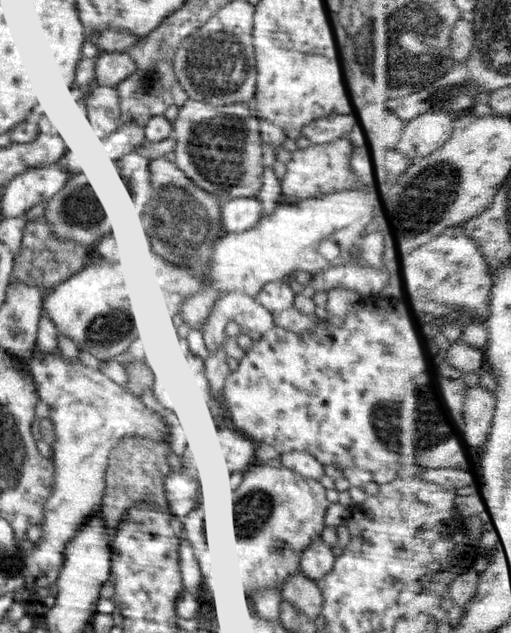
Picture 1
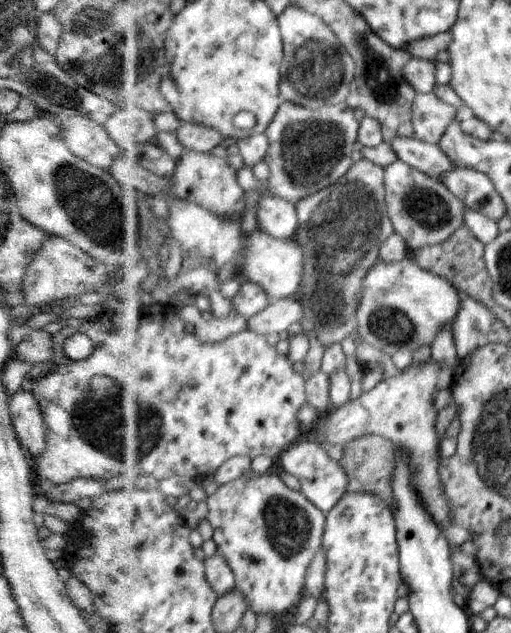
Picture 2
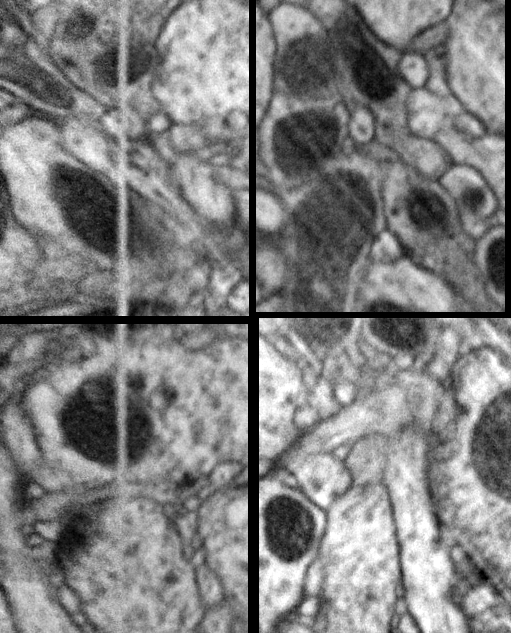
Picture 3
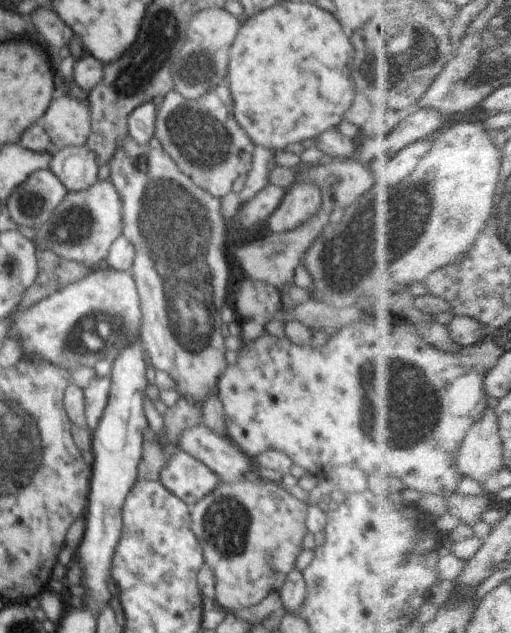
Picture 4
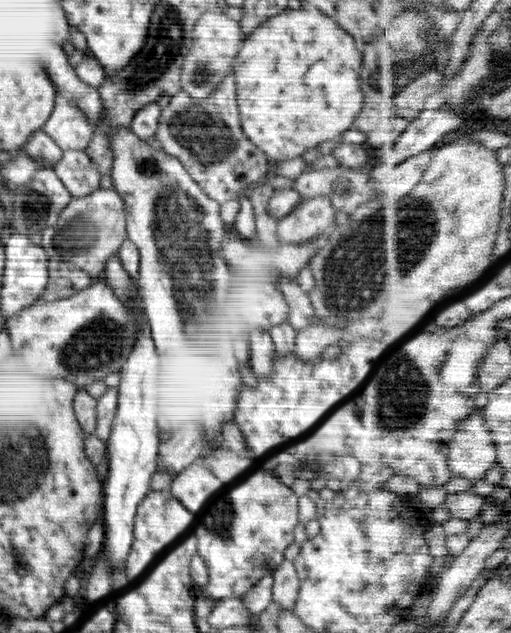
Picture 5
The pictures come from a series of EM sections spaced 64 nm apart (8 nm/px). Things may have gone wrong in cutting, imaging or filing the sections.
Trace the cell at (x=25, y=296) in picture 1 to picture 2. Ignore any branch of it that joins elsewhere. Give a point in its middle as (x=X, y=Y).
(x=475, y=327)

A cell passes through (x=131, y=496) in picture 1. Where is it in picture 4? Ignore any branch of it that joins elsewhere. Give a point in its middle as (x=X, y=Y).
(x=154, y=460)

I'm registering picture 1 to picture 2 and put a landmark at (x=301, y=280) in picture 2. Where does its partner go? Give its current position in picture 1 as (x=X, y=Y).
(x=225, y=275)

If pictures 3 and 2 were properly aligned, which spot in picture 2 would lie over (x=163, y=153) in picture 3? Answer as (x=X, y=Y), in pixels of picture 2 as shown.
(x=170, y=154)

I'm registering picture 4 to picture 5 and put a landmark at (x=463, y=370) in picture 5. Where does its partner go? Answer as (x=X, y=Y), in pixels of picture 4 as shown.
(x=473, y=381)

